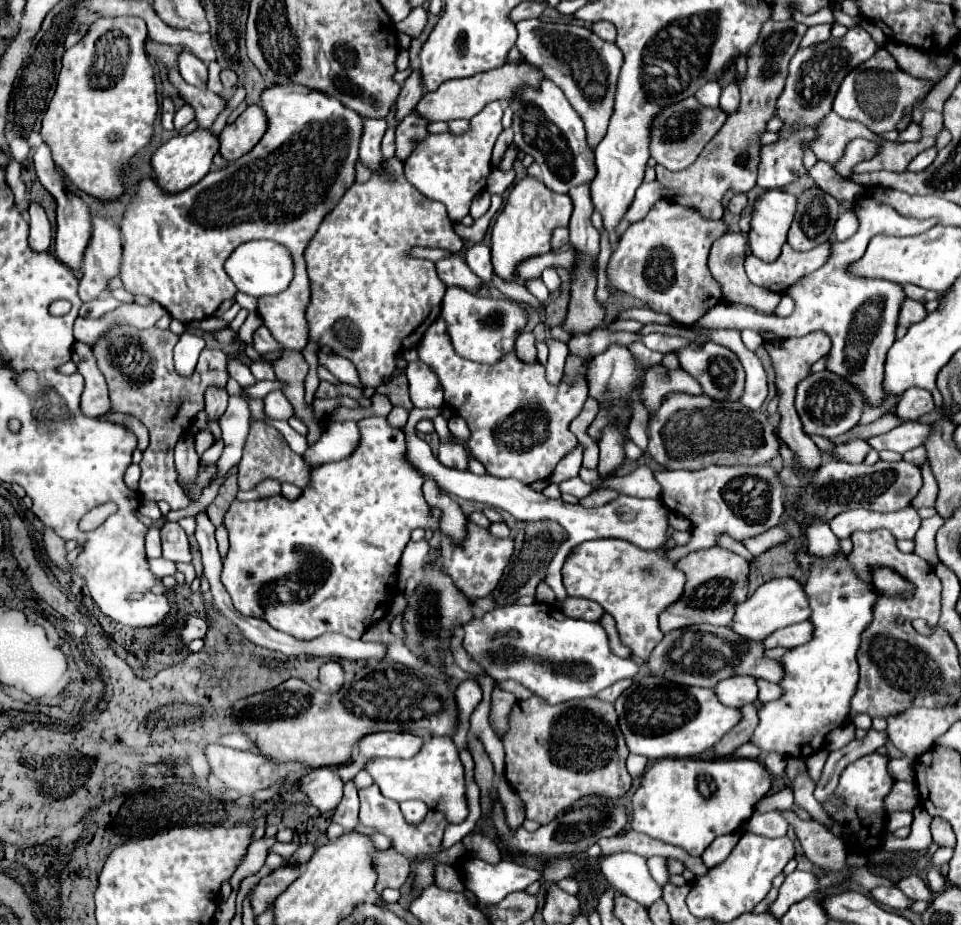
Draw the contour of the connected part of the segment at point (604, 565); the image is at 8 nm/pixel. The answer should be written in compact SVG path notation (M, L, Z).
M597 539L576 545L562 567L562 583L568 595L600 603L604 611L616 619L622 643L632 649L632 655L644 661L664 637L658 627L660 613L678 601L684 591L686 577L678 571L676 563L666 557L666 551L674 547L676 543L672 539L666 547L660 547L660 551L646 551L621 539Z

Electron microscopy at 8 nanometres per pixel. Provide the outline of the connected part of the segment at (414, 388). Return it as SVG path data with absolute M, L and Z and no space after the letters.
M422 361L408 363L406 377L410 381L410 399L412 399L414 407L426 409L426 407L444 405L442 387L438 383L438 377L434 375L434 371L428 365L424 365Z

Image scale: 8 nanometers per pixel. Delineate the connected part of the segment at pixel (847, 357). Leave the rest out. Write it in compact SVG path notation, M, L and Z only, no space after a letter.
M870 195L858 197L852 211L860 223L858 231L844 243L832 243L830 259L818 271L812 271L810 275L794 283L794 287L788 287L786 295L790 295L796 303L794 313L790 317L778 319L778 317L762 315L748 307L718 303L698 323L680 325L680 327L698 327L698 329L736 327L736 329L752 329L752 331L772 331L782 339L786 339L786 333L790 333L790 337L802 337L812 331L822 331L832 341L832 349L826 357L826 369L834 371L838 377L846 379L848 383L854 383L854 387L858 387L866 395L866 405L880 407L890 397L886 395L886 391L882 391L884 361L886 361L888 349L894 343L898 315L906 295L904 295L904 287L894 281L866 279L866 277L852 275L850 265L856 263L866 253L866 247L876 233L878 235L880 233L882 235L920 235L928 231L930 227L934 227L936 223L934 219L922 221L922 219L910 219L910 217L898 215L894 207L886 203L878 203L876 199L870 199Z

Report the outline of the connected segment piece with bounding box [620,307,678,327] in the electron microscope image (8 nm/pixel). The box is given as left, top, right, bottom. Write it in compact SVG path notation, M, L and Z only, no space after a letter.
M648 307L622 311L620 317L624 317L624 319L636 319L636 321L640 321L640 323L644 323L644 325L648 325L648 323L658 323L658 325L672 325L672 327L678 327L678 323L676 323L674 319L670 319L670 315L662 315L662 313L650 311Z

